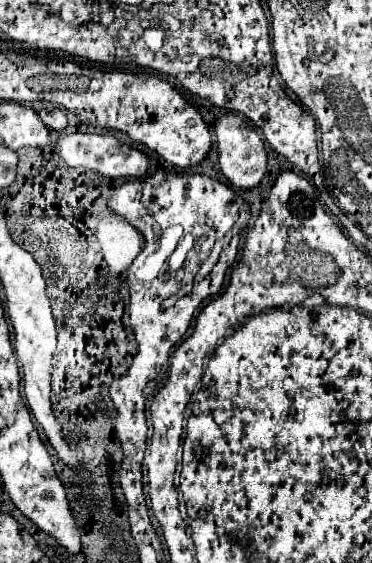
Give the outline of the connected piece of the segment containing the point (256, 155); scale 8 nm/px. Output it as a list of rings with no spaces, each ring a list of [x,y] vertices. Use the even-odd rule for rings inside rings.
[[[224,115],[216,123],[216,141],[218,141],[218,151],[220,151],[220,169],[226,175],[226,179],[236,189],[258,187],[268,171],[268,153],[266,153],[260,133],[252,129],[252,125],[248,125],[242,117]]]

